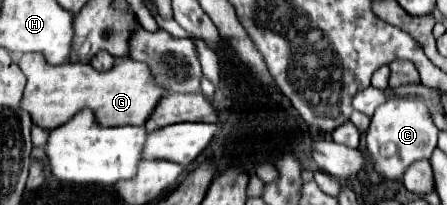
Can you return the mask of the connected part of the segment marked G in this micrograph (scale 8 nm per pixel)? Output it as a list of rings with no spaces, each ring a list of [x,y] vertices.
[[[24,53],[20,55],[18,65],[28,79],[20,107],[30,113],[34,125],[44,129],[64,125],[68,117],[74,117],[74,113],[78,113],[84,107],[92,109],[100,125],[108,127],[144,125],[156,101],[166,93],[164,89],[152,85],[152,75],[148,73],[148,65],[132,59],[122,59],[106,73],[92,69],[92,65],[80,65],[80,63],[48,65],[44,63],[42,53]]]

